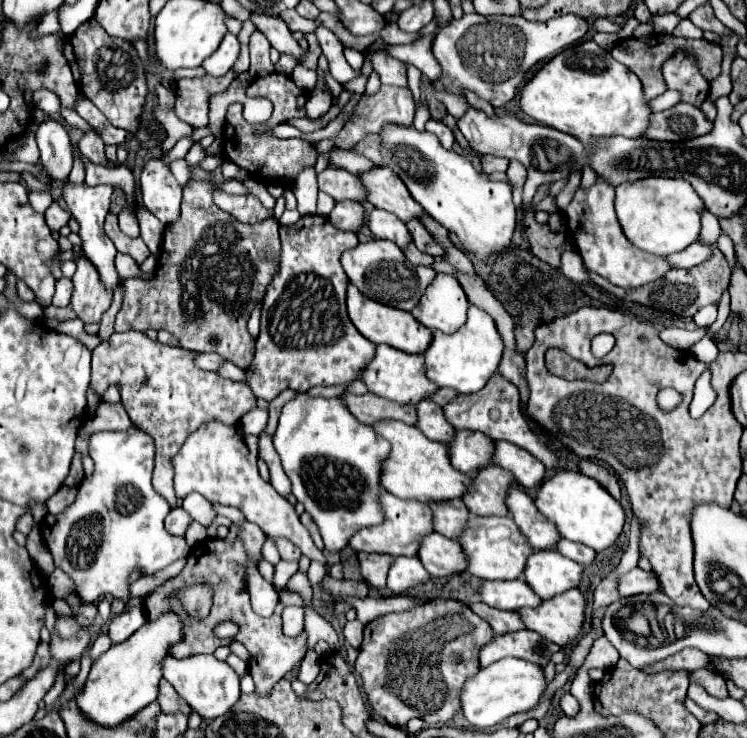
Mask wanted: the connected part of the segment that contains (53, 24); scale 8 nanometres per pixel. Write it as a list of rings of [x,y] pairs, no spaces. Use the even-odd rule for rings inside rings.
[[[57,9],[46,14],[42,21],[39,23],[35,31],[32,32],[31,38],[36,39],[45,34],[52,34],[61,31],[59,26]]]

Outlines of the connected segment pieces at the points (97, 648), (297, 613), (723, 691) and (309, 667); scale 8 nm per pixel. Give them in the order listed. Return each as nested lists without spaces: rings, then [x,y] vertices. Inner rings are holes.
[[[101,632],[99,638],[93,642],[93,646],[89,648],[89,656],[91,656],[91,662],[95,662],[103,652],[107,652],[107,648],[111,646],[111,640],[107,636],[107,632]]]
[[[287,606],[281,616],[283,616],[283,632],[287,636],[297,636],[303,630],[305,610],[301,606]]]
[[[711,666],[709,668],[701,668],[691,672],[691,682],[699,682],[711,696],[715,698],[727,698],[727,688],[725,688],[725,680],[719,672],[715,672]]]
[[[309,650],[307,656],[301,662],[301,670],[299,670],[297,678],[301,682],[309,682],[311,684],[317,678],[317,674],[319,674],[319,656],[317,656],[315,650]]]

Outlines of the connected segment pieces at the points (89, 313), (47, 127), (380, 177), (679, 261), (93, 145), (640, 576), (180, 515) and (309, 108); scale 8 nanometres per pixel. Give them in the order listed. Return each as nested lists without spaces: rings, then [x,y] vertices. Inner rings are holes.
[[[79,256],[75,264],[77,272],[73,276],[75,292],[71,298],[71,308],[77,312],[77,318],[81,318],[85,324],[99,322],[103,312],[107,310],[107,288],[103,288],[99,272],[95,272],[91,260]]]
[[[47,120],[39,124],[35,140],[41,152],[41,162],[47,168],[49,176],[59,182],[67,180],[73,164],[73,154],[65,128],[53,120]]]
[[[377,168],[359,176],[367,188],[367,202],[375,208],[393,212],[399,220],[415,220],[427,212],[411,198],[401,178],[389,168]]]
[[[695,242],[695,244],[691,244],[689,248],[685,248],[683,252],[671,254],[671,256],[669,256],[669,262],[671,262],[675,268],[691,268],[691,266],[695,266],[695,264],[705,262],[709,256],[711,256],[711,246],[705,246],[705,244],[701,244],[701,242]]]
[[[86,132],[78,144],[79,150],[90,161],[95,164],[107,165],[105,155],[105,144],[94,132]]]
[[[633,568],[625,576],[619,578],[619,592],[621,596],[635,596],[635,594],[653,594],[661,592],[661,584],[655,572],[645,572],[641,568]]]
[[[173,508],[169,512],[169,518],[167,518],[167,524],[169,524],[169,534],[171,536],[185,536],[189,524],[193,522],[193,518],[183,510],[183,508]]]
[[[311,90],[309,92],[309,98],[307,98],[307,104],[305,104],[305,112],[311,120],[317,120],[321,118],[323,114],[327,114],[327,110],[331,108],[331,92],[329,90]]]

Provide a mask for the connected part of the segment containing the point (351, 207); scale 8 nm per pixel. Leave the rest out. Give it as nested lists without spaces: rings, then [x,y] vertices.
[[[343,200],[335,204],[333,212],[329,214],[329,220],[339,230],[359,232],[359,228],[365,224],[365,208],[359,202]]]

